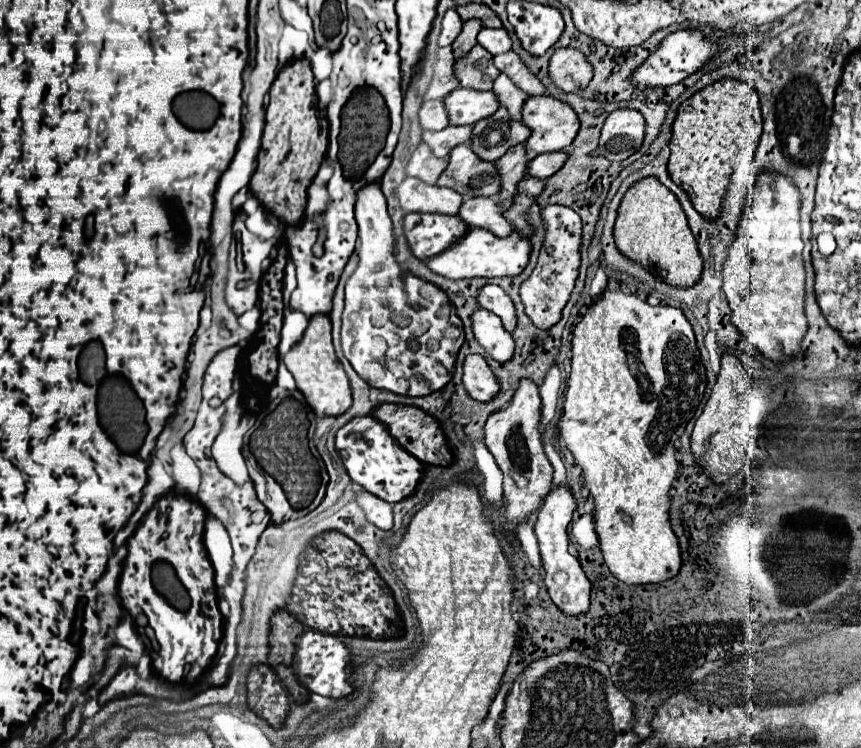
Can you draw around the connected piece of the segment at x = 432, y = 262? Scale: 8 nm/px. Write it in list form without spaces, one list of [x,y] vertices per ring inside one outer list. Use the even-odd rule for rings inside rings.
[[[468,229],[462,239],[450,245],[446,251],[430,257],[426,265],[448,279],[466,279],[466,277],[516,277],[522,273],[530,257],[530,241],[512,233],[504,239],[494,237],[490,231],[484,229]]]

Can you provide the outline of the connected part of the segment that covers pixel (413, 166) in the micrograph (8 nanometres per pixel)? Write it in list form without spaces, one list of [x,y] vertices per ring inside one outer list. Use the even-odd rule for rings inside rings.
[[[420,143],[406,163],[406,175],[434,185],[438,175],[444,171],[444,167],[446,167],[446,159],[434,157],[430,147],[426,143]]]

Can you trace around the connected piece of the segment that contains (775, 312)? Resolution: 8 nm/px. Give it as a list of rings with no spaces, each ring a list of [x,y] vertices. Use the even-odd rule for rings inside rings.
[[[762,171],[756,175],[750,205],[740,215],[738,231],[728,247],[728,259],[722,269],[724,293],[732,309],[732,323],[742,335],[768,359],[780,363],[800,351],[800,341],[808,329],[804,315],[804,265],[802,265],[802,239],[800,239],[800,191],[796,183],[782,173]]]

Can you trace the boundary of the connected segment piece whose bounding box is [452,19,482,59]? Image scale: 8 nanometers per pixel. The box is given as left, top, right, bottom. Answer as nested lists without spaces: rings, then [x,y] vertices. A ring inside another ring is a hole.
[[[470,19],[464,23],[460,35],[454,39],[452,49],[454,49],[454,59],[462,59],[470,49],[476,45],[476,35],[482,29],[482,23],[478,19]]]

